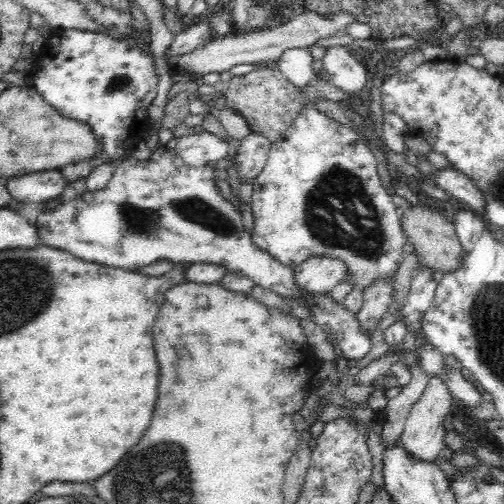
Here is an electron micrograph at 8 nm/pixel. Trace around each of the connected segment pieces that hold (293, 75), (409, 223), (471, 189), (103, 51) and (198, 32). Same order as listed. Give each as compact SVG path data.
M286 49L277 61L278 71L299 90L304 90L308 82L315 78L316 72L312 69L313 58L309 50Z
M418 205L407 208L400 216L400 222L407 238L406 242L410 242L414 247L420 266L444 273L454 272L456 268L460 268L462 245L448 214Z
M450 166L435 170L431 174L435 185L449 196L454 197L454 201L456 200L477 214L485 214L484 195L469 176Z
M70 28L52 31L36 46L36 55L29 70L29 86L34 87L60 115L87 124L100 141L98 156L59 169L68 184L84 180L98 165L128 156L152 126L148 120L148 108L156 98L159 84L152 54L140 50L134 39L114 39L104 33Z
M202 21L185 28L184 31L174 34L171 45L166 50L167 63L170 58L190 54L195 48L204 45L208 40L215 37L213 26L210 22Z

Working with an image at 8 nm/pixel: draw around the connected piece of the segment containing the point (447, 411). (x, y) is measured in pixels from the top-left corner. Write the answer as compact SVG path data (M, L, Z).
M438 375L429 377L428 384L423 390L420 399L412 406L410 415L406 420L402 435L401 444L404 449L415 457L415 460L423 462L436 463L439 455L446 449L444 421L451 414L453 397L450 394L448 385L444 383L442 377Z

